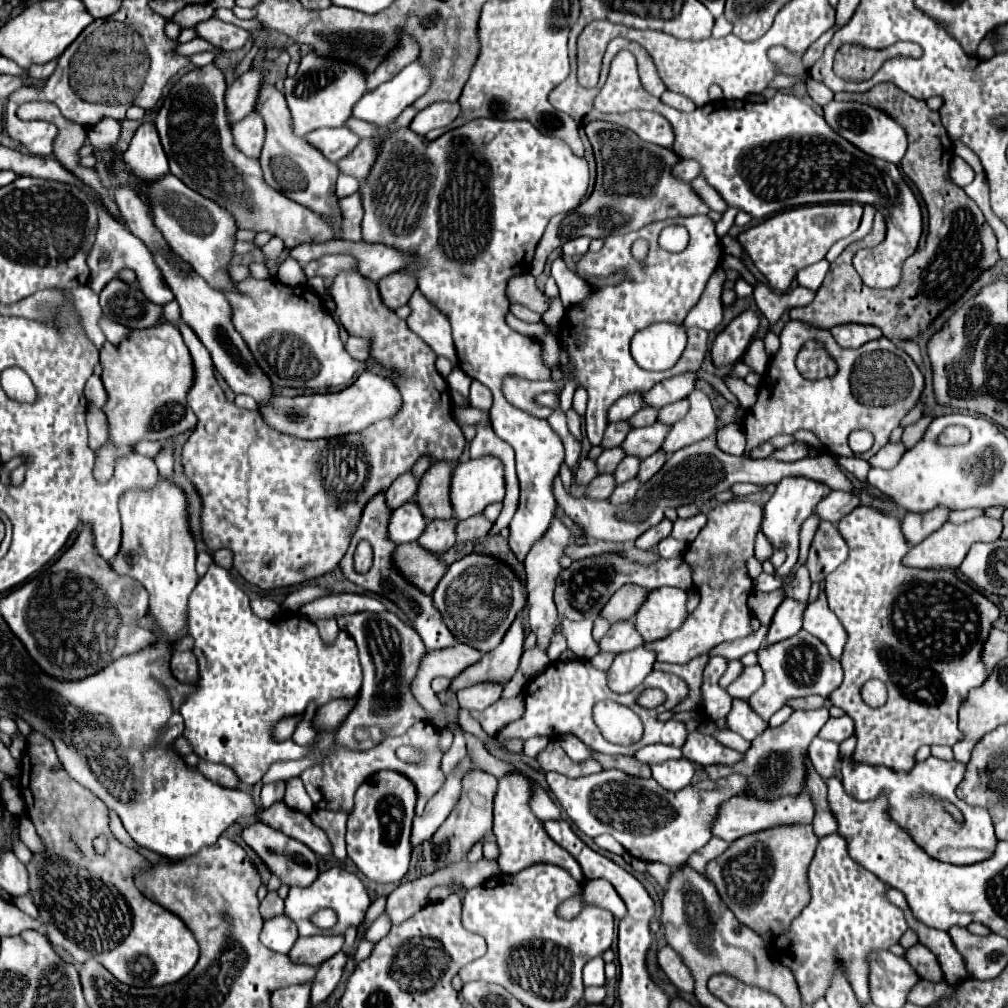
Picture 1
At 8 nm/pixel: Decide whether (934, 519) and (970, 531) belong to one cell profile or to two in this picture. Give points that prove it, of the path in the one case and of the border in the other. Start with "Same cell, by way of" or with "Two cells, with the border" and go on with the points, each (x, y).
Two cells, with the border (910, 547), (916, 546), (925, 538), (933, 535), (933, 532), (939, 530), (943, 524), (949, 521)

